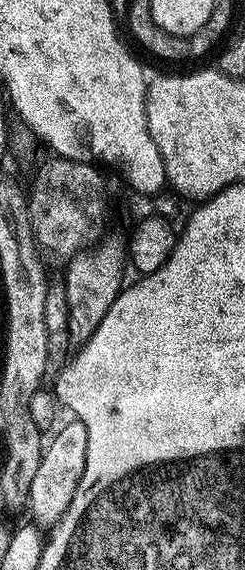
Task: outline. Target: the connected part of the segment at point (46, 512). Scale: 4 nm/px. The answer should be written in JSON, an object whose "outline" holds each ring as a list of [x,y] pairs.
{"outline":[[[71,418],[69,422],[63,422],[49,436],[42,449],[36,477],[32,480],[28,508],[34,514],[31,515],[33,522],[39,525],[53,525],[64,517],[68,505],[72,505],[72,497],[76,497],[76,485],[80,485],[80,477],[84,477],[84,465],[88,457],[88,429],[78,419]]]}

